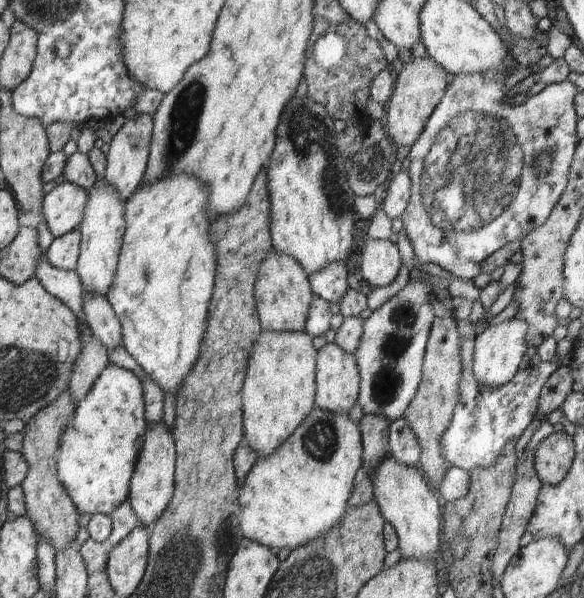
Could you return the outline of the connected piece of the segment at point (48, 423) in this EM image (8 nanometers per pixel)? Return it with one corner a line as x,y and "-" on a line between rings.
67,387
67,390
61,392
56,397
56,400
53,400
45,408
35,413
24,425
24,430
22,431
24,440
20,452
28,463
29,471
20,486
24,493
27,516
32,521
35,530
56,551
72,544
80,529
77,525
80,513
68,496
64,486
56,478
57,470
55,465
61,434
72,421
74,406
75,403

